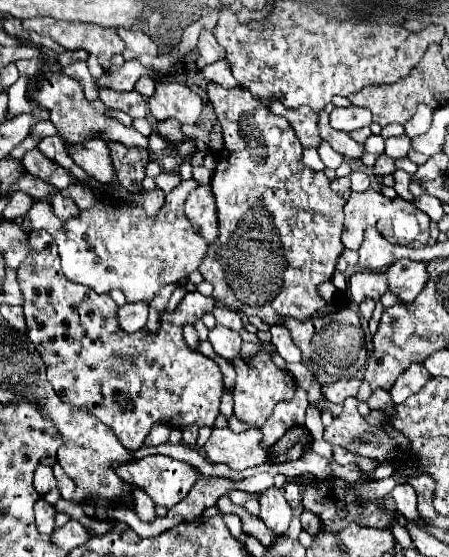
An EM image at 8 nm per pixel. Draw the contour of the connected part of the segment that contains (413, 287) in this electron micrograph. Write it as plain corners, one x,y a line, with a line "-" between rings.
400,259
396,261
388,271
388,287
398,293
402,303
412,303
414,297
422,291
422,287
428,281
426,261
408,261

